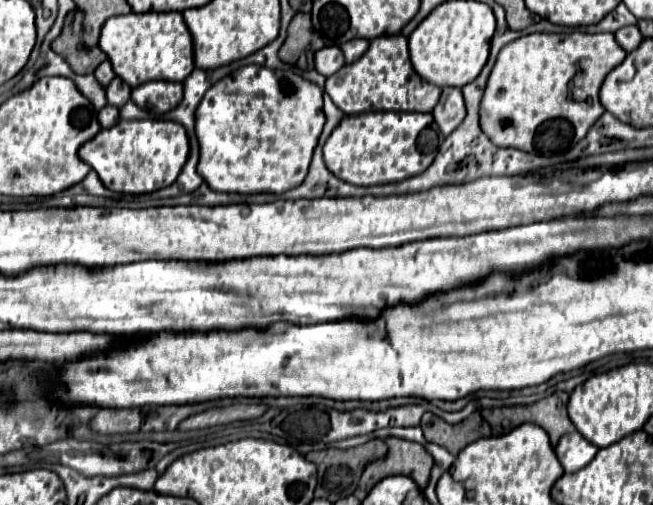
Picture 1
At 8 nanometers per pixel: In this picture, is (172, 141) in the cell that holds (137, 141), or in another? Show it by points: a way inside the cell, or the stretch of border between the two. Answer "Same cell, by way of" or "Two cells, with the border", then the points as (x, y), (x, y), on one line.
Same cell, by way of (151, 148), (161, 143), (171, 146)

